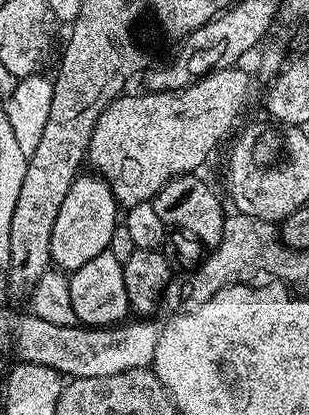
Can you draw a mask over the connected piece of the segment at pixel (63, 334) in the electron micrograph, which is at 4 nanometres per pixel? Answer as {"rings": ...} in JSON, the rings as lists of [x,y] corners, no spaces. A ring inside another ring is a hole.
{"rings":[[[35,316],[27,317],[16,322],[17,359],[49,366],[69,379],[114,376],[118,372],[151,367],[154,348],[158,348],[160,326],[152,320],[128,320],[123,324],[91,328],[83,324],[58,326]]]}

